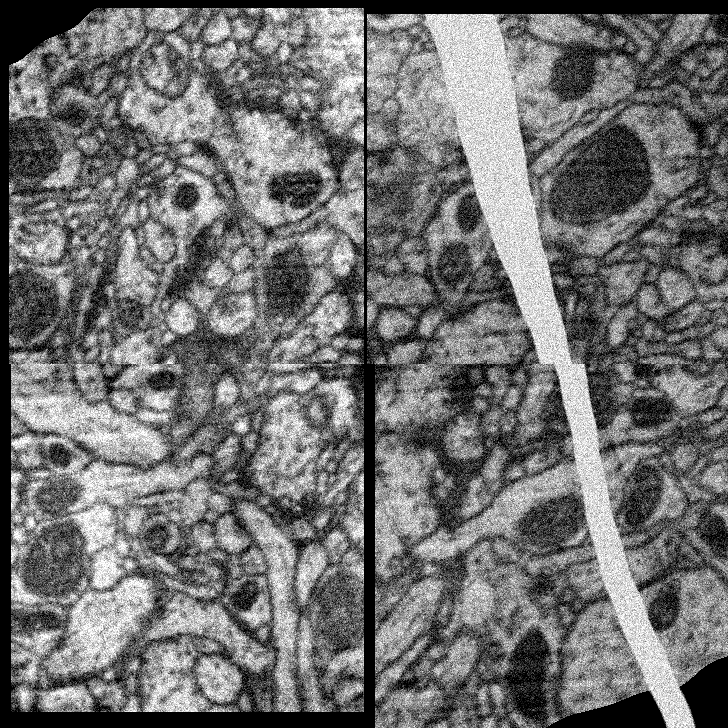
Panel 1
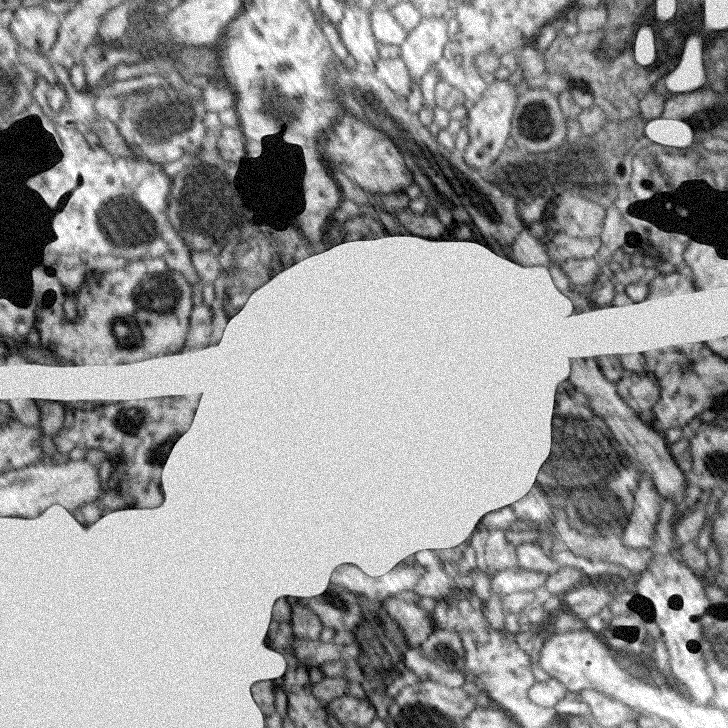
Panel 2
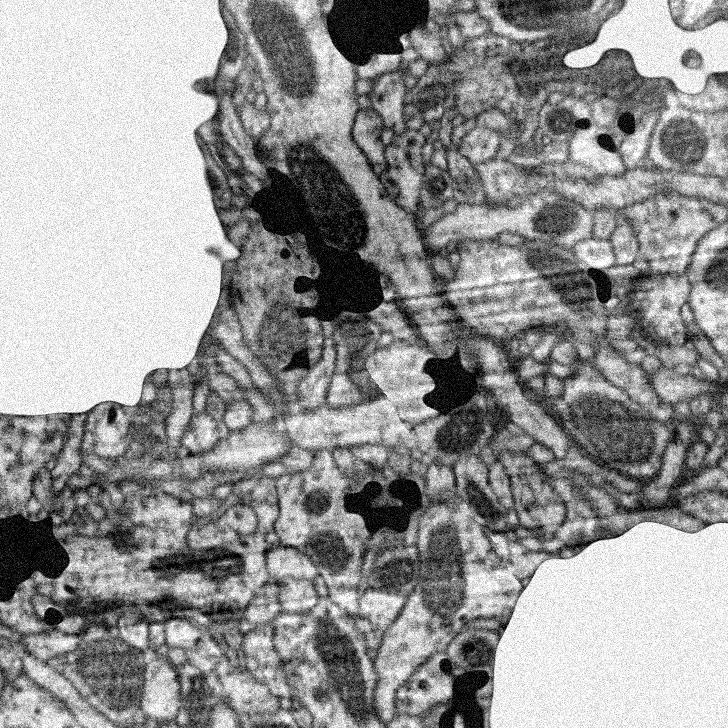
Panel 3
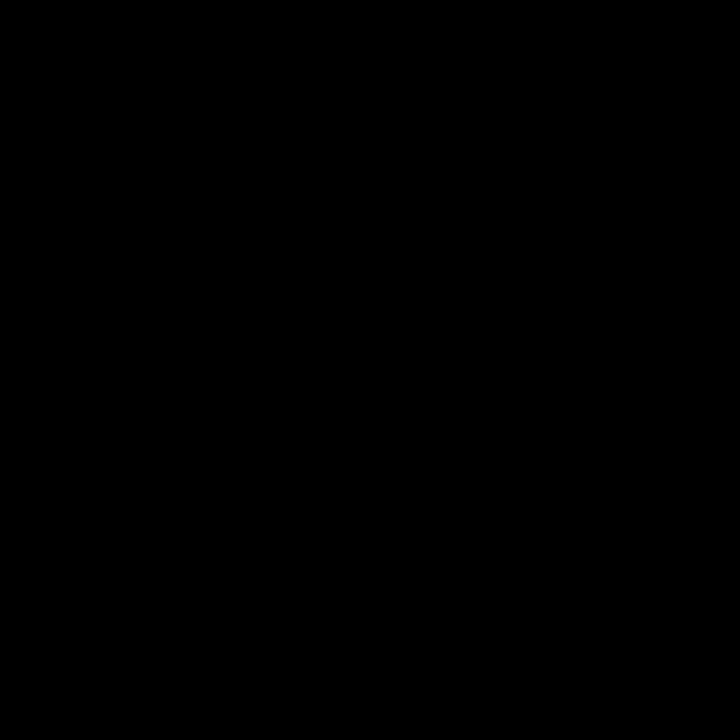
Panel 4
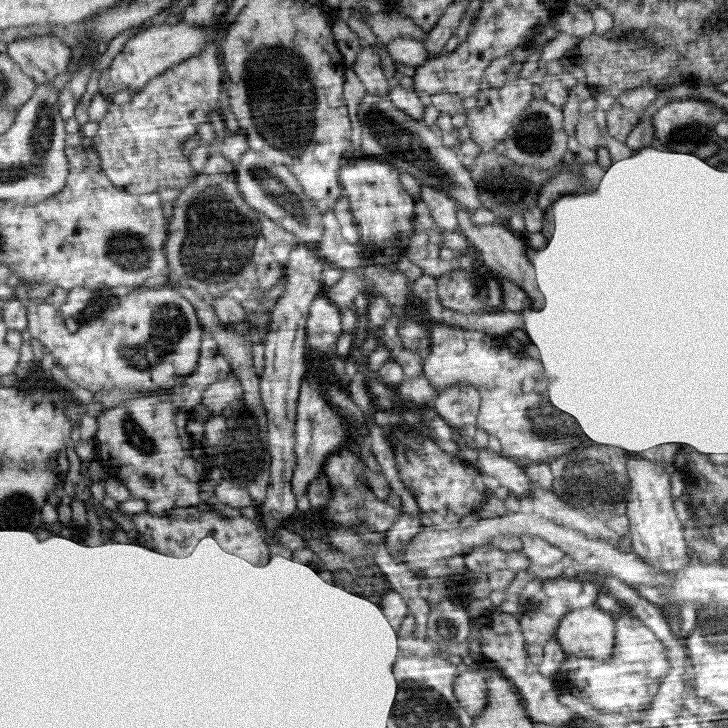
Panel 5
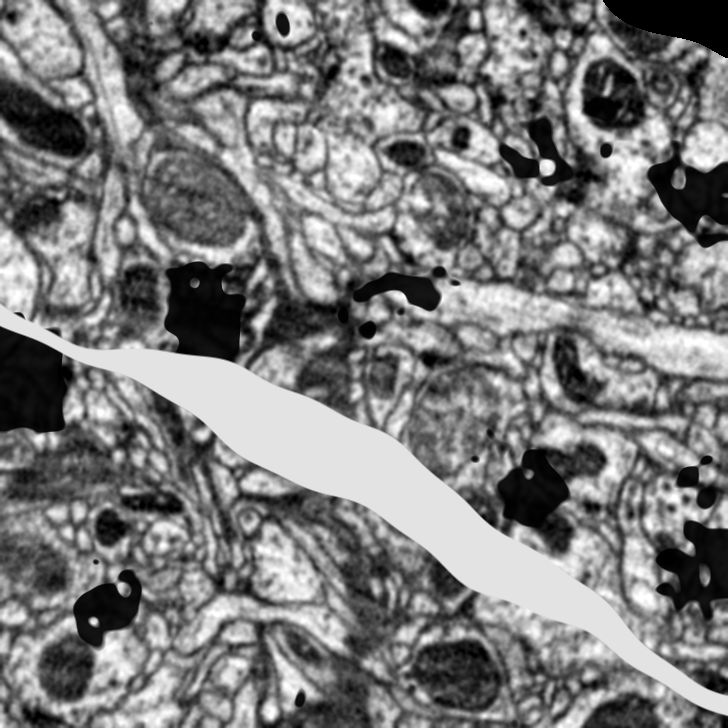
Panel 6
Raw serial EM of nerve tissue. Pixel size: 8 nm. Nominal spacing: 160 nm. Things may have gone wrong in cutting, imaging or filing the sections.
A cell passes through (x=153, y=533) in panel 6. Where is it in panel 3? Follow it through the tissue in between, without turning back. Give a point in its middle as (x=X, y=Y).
(x=480, y=145)

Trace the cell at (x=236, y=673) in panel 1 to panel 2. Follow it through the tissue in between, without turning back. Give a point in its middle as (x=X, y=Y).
(x=579, y=660)

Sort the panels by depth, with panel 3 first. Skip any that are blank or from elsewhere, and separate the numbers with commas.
3, 6, 2, 5, 1

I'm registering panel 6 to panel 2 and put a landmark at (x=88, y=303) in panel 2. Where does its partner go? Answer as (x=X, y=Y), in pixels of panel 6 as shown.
(x=612, y=485)

